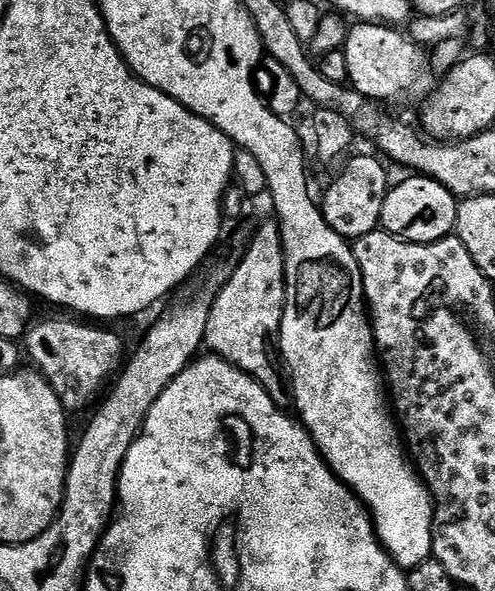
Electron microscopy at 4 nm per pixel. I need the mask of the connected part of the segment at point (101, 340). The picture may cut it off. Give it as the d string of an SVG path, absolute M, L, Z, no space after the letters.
M45 319L42 323L34 322L23 336L23 347L24 343L26 347L24 347L24 350L27 352L27 355L27 350L29 350L29 355L33 358L32 366L41 372L41 376L48 381L51 389L55 389L59 401L65 407L66 412L69 413L81 411L93 398L96 400L98 396L102 394L106 384L110 382L111 376L118 368L118 365L122 362L121 339L115 332L104 331L104 329L101 328L104 326L101 325L90 325L85 321L77 322L81 323L72 323L69 319Z

